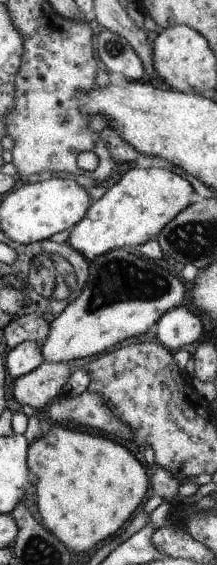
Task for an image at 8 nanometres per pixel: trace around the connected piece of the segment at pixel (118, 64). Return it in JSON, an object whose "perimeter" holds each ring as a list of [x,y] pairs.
{"perimeter":[[[106,29],[100,32],[97,41],[98,58],[108,72],[123,74],[129,81],[146,79],[147,75],[140,57],[123,36]]]}

